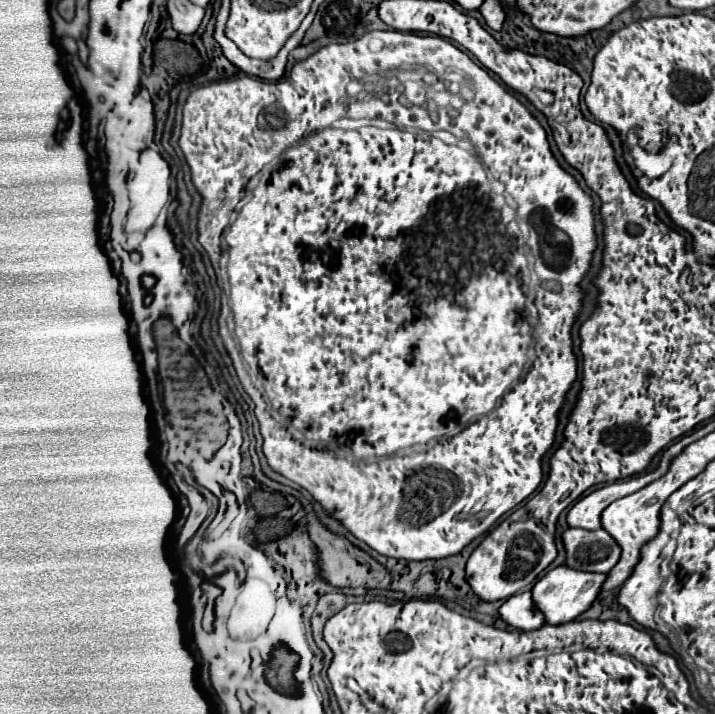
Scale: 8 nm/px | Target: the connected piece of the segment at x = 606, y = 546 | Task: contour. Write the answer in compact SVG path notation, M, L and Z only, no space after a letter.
M568 528L562 534L564 548L568 548L568 560L566 564L574 570L584 570L584 572L602 572L608 574L616 562L620 560L620 546L614 542L614 538L606 530L582 530L582 528Z

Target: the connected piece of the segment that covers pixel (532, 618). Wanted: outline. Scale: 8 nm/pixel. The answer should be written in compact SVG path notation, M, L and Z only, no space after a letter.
M520 592L514 594L510 600L506 600L500 610L498 610L500 618L518 630L536 630L544 624L540 610L534 606L532 602L532 594L530 592Z

